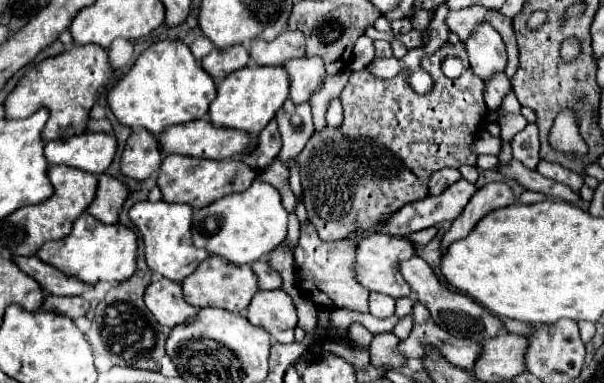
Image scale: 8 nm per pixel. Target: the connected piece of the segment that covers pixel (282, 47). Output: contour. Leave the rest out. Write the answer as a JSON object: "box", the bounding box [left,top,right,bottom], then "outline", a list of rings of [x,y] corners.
{"box":[249,30,305,66],"outline":[[[285,30],[271,42],[251,40],[249,56],[257,66],[283,66],[291,58],[305,56],[305,36],[301,32]]]}

